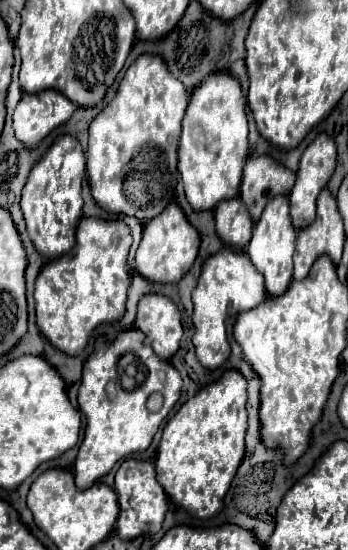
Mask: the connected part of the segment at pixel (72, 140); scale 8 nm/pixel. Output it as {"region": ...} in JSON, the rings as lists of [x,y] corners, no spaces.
{"region":[[[61,136],[33,166],[25,194],[21,196],[21,210],[27,222],[27,232],[37,252],[47,258],[59,258],[75,246],[75,228],[81,220],[81,184],[85,178],[85,154],[75,136]]]}

